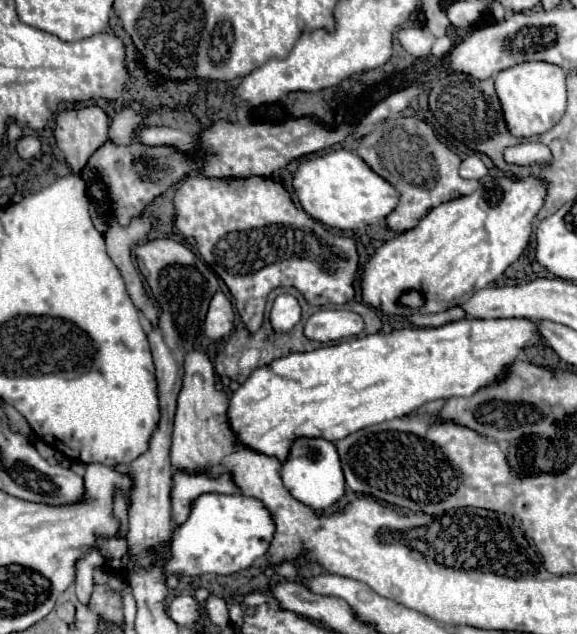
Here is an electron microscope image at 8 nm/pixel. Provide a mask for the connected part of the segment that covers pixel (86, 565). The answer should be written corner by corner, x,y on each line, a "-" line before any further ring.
90,551
78,565
76,565
76,595
78,599
88,605
90,595
92,595
92,573
96,567
102,567
106,563
106,559
102,557
100,551

